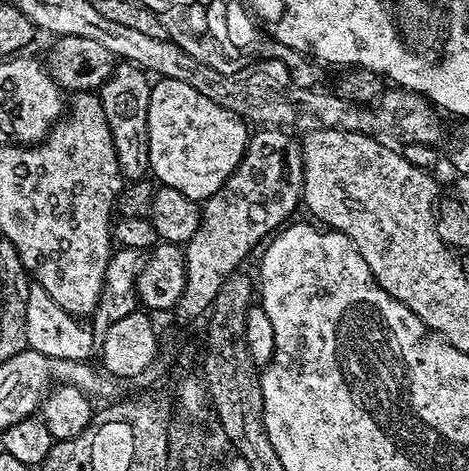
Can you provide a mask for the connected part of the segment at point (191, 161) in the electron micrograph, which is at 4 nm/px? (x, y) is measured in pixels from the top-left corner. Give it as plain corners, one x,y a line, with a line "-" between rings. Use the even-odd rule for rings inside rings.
160,77
152,83
148,165
163,186
178,189
178,193
197,201
209,199
240,164
249,138
250,127
244,119
204,97
186,81

